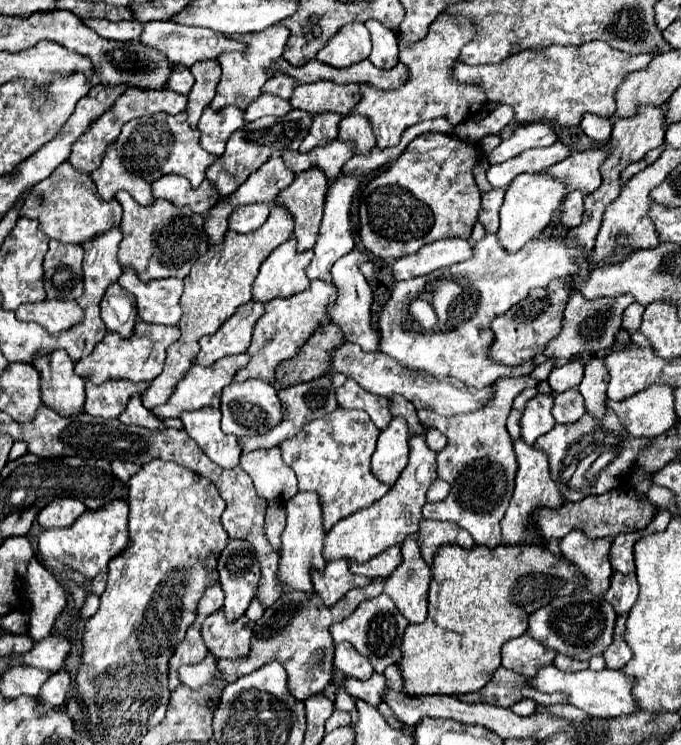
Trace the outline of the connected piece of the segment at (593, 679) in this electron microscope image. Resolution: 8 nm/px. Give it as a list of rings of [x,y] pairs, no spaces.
[[[549,664],[545,668],[541,668],[533,678],[529,678],[529,684],[545,694],[553,694],[553,692],[561,692],[567,696],[567,704],[585,710],[589,716],[603,716],[603,718],[611,718],[611,716],[621,716],[621,714],[629,714],[639,710],[633,696],[631,696],[631,688],[633,688],[633,678],[625,676],[621,670],[601,670],[601,672],[593,672],[593,670],[581,670],[581,672],[563,672],[559,668],[555,668],[555,664]]]

